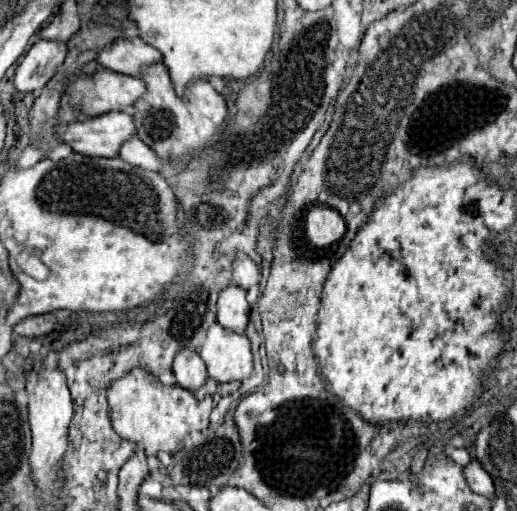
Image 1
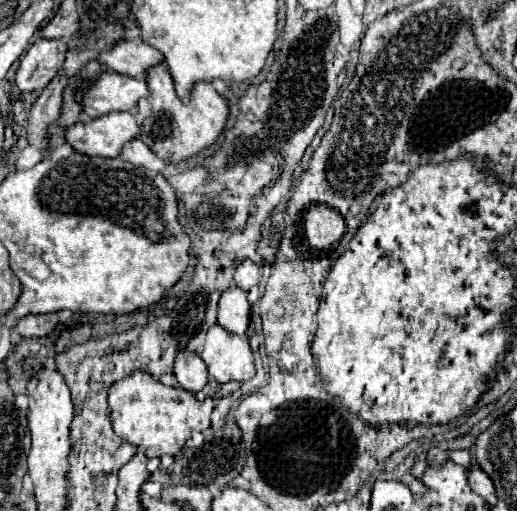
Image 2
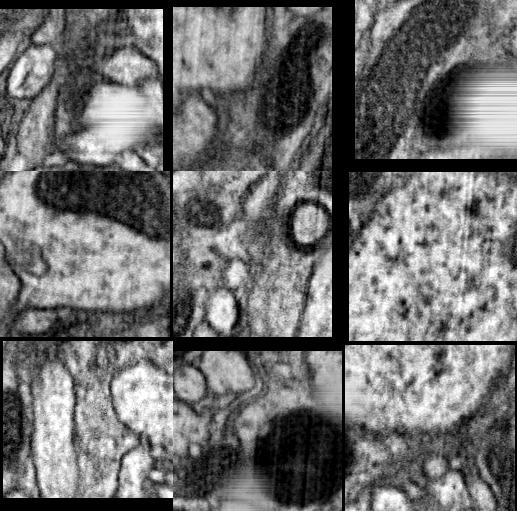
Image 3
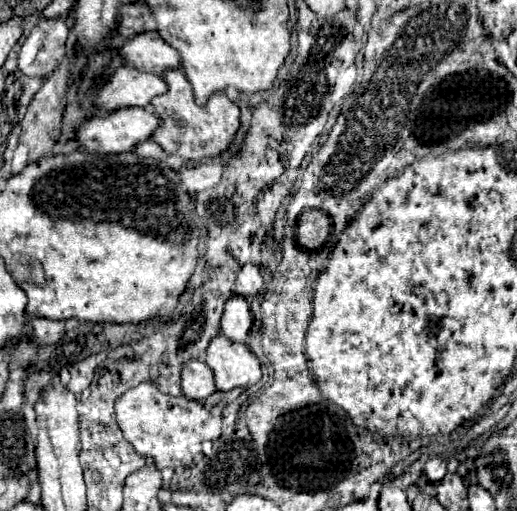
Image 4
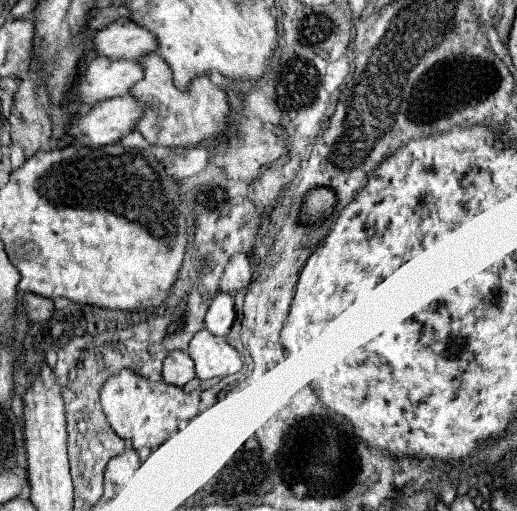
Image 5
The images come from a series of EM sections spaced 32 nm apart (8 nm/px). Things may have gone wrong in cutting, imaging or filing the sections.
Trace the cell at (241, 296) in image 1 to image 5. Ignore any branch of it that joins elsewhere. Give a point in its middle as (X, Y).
(221, 316)

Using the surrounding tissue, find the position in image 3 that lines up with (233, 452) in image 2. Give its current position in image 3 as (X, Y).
(230, 462)

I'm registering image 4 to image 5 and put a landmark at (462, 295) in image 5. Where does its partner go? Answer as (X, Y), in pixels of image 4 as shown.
(436, 277)

